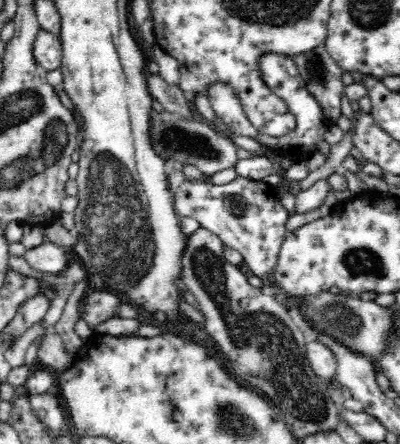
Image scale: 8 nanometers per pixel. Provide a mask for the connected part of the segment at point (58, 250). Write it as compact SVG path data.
M46 241L37 248L27 250L25 259L36 270L60 275L67 269L68 258L66 258L66 253L68 251L65 247Z

